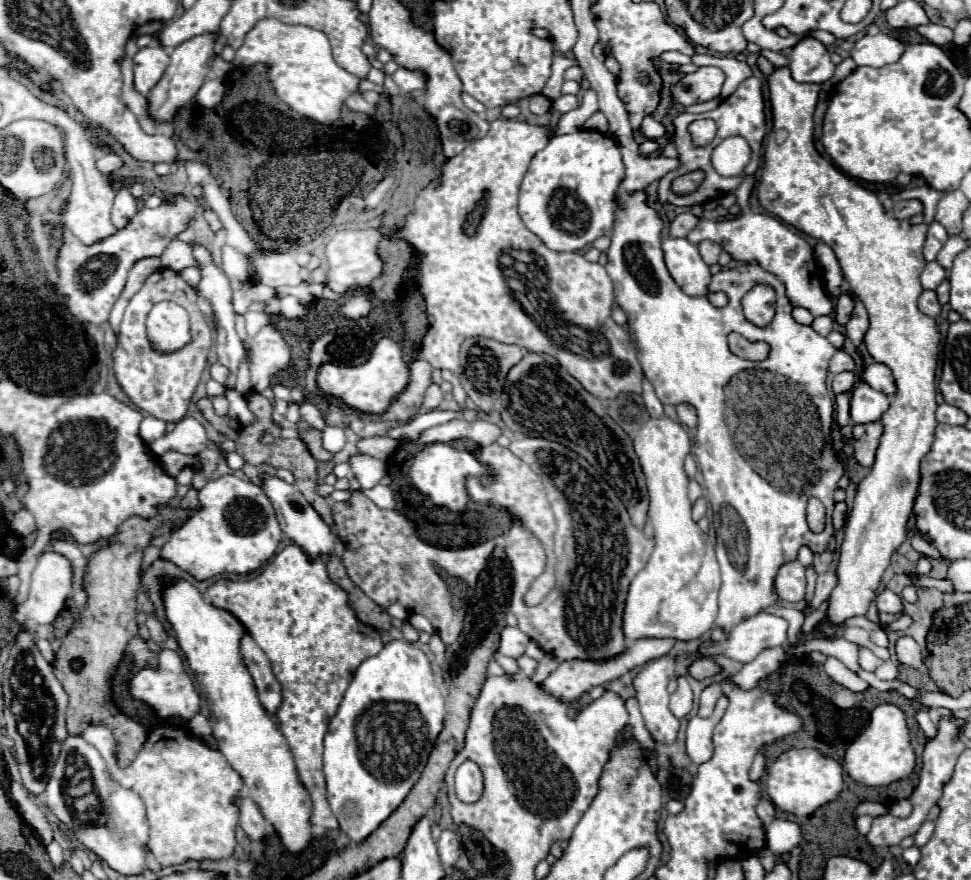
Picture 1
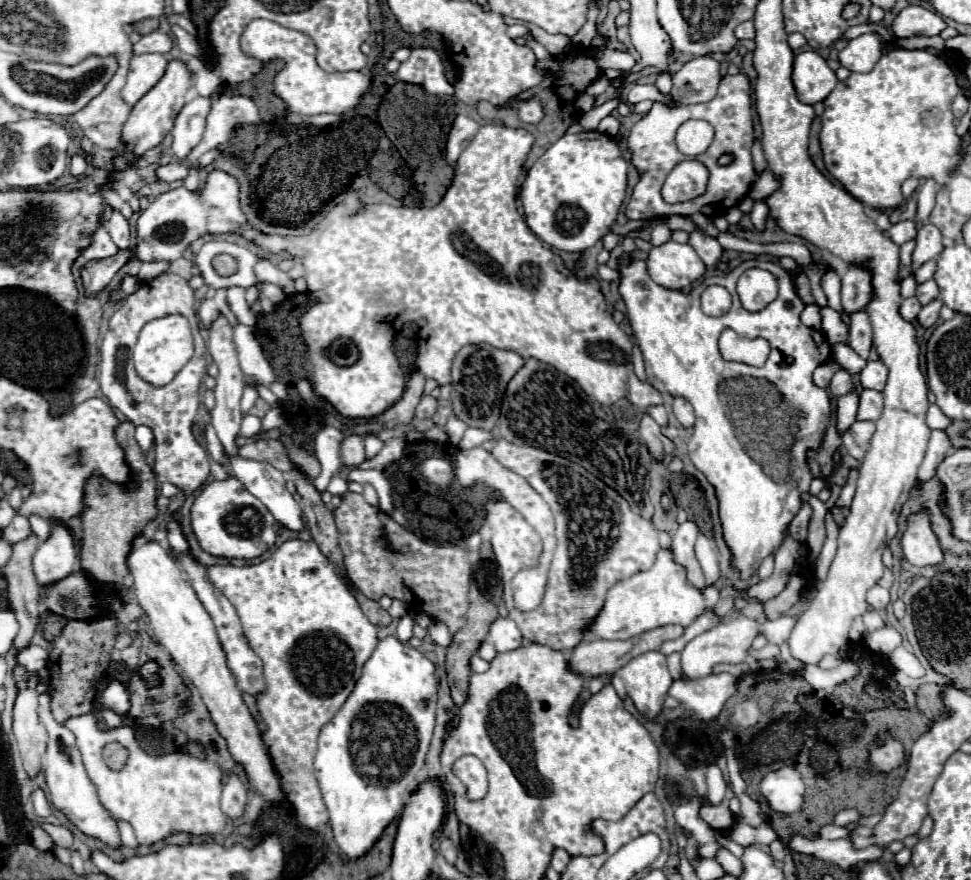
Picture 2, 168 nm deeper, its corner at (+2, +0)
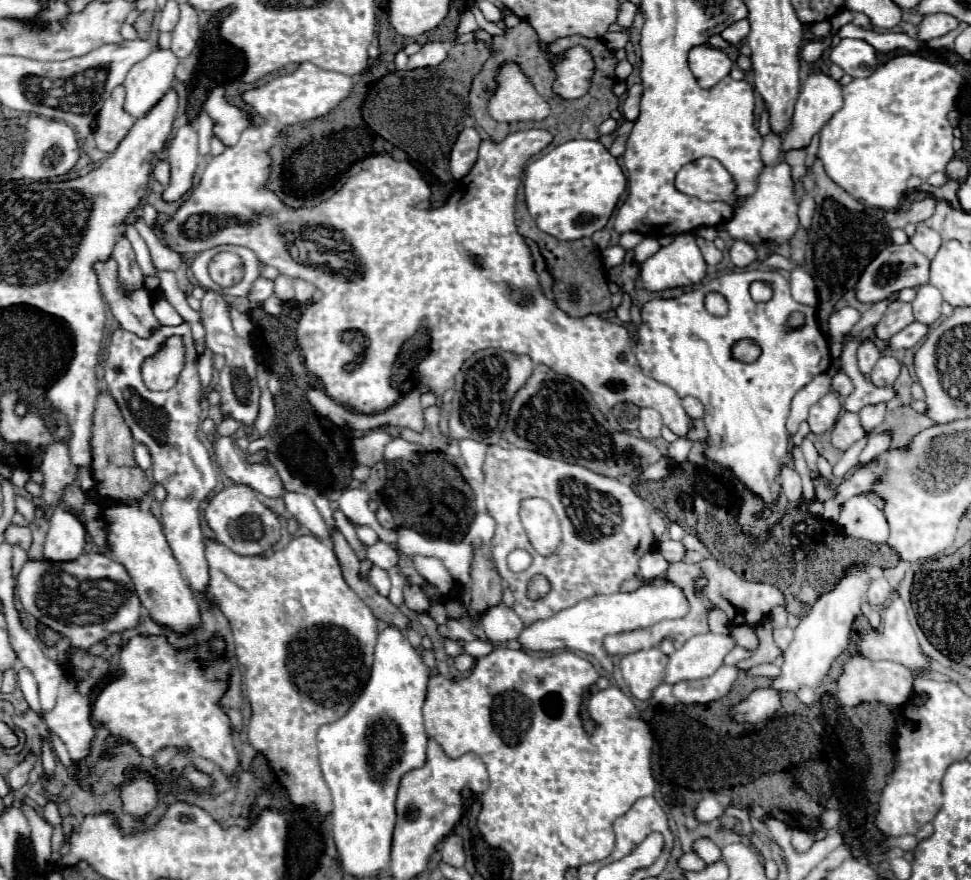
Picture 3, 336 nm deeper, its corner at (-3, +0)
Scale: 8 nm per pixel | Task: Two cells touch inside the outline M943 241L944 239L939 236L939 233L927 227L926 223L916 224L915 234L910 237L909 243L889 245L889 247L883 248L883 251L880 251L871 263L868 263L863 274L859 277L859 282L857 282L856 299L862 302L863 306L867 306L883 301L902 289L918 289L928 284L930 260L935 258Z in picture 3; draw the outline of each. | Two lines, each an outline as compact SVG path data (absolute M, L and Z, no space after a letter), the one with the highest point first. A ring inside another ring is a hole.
M924 222L916 224L915 234L910 237L912 247L915 247L917 251L921 252L929 260L935 258L943 241L944 239L939 236L939 233L927 227Z
M911 242L904 245L889 245L883 248L883 251L880 251L879 255L876 255L875 259L872 259L871 263L864 268L857 282L856 299L862 302L863 306L875 304L902 289L923 287L928 284L929 279L930 260L912 247Z

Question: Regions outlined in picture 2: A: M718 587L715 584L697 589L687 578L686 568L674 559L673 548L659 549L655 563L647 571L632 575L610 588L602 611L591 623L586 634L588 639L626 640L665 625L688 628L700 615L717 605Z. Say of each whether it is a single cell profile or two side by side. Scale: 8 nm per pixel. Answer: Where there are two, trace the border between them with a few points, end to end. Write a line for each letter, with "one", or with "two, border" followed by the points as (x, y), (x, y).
A: one

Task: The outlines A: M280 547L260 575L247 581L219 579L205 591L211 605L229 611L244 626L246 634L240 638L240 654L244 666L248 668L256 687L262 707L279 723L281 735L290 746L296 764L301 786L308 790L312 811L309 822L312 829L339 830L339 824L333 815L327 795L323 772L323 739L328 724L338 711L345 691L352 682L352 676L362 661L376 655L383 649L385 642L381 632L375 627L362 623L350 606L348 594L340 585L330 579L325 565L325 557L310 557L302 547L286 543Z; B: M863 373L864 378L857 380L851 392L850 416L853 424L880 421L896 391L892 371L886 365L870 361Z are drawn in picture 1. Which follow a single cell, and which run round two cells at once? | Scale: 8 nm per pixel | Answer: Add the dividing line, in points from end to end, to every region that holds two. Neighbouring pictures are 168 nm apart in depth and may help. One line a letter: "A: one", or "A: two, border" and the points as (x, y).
A: two, border (246, 633), (251, 636), (270, 661), (273, 676), (280, 686), (281, 699), (273, 716)
B: two, border (862, 379), (876, 389), (890, 398)

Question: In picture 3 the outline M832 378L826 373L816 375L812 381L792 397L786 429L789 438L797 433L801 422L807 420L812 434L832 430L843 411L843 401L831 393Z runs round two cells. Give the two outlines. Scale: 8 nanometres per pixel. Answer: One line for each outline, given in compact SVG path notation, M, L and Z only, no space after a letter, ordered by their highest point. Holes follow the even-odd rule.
M826 373L816 375L812 381L792 397L786 429L789 438L797 433L801 422L807 420L810 407L820 401L825 394L831 393L832 378Z
M825 394L809 410L807 421L812 434L823 434L832 430L843 411L843 401L838 394Z

